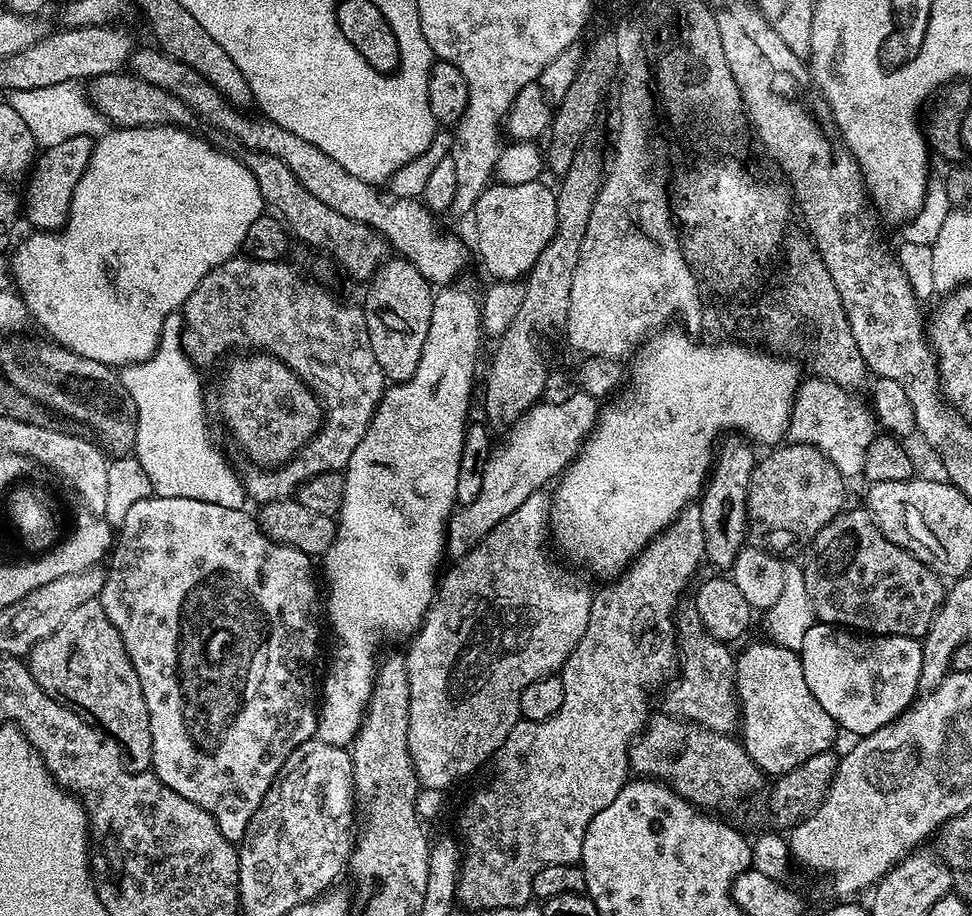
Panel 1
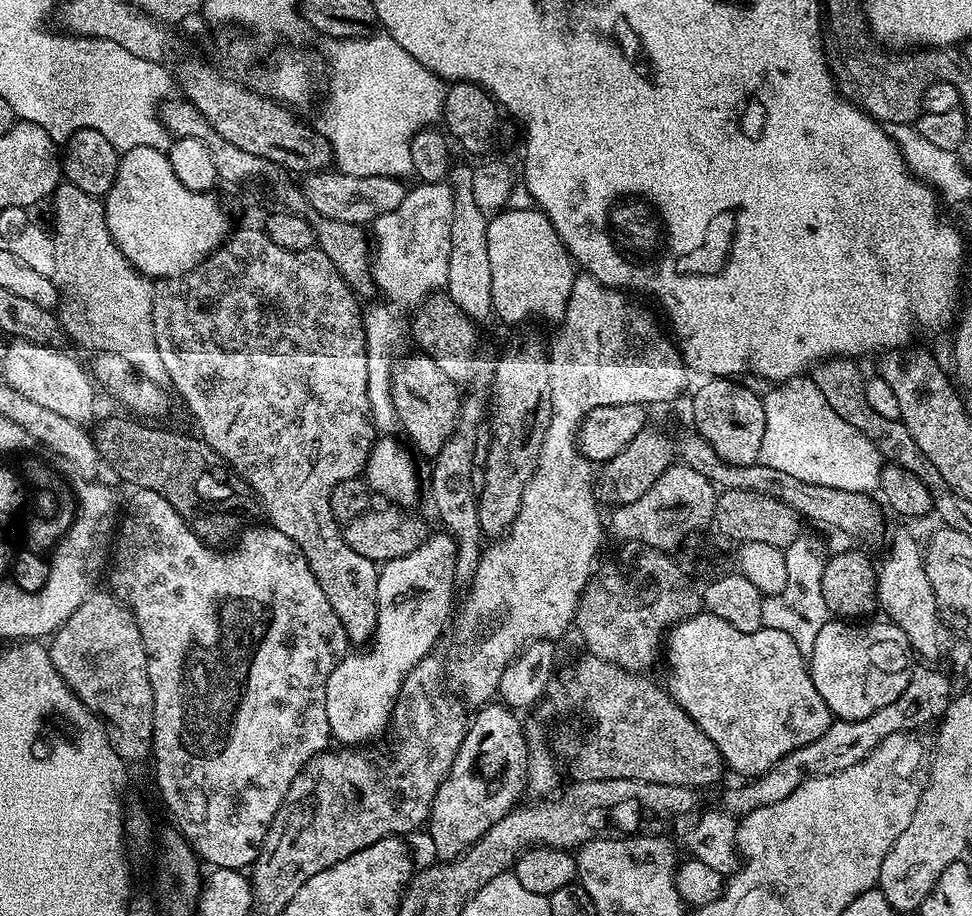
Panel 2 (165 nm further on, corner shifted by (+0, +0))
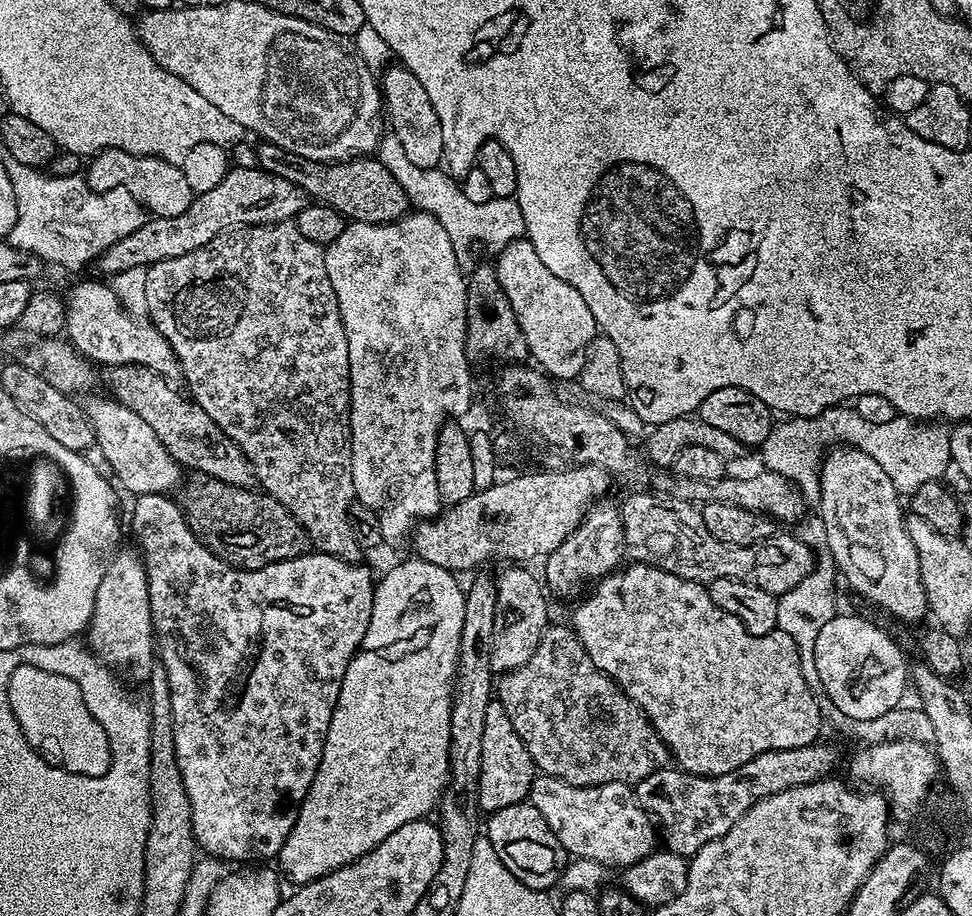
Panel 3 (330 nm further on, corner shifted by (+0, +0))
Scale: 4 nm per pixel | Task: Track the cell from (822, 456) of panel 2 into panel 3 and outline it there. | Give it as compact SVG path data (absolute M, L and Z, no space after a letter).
M832 405L820 415L812 417L791 417L775 425L767 440L760 446L762 452L761 464L767 471L782 474L799 489L805 503L814 504L820 499L820 475L819 467L826 454L826 449L840 446L862 449L864 453L870 455L878 462L890 477L890 482L903 495L911 495L911 492L926 482L940 480L949 471L950 458L950 432L951 429L942 422L925 422L910 419L909 416L897 414L895 418L888 422L869 422L862 418L853 407L847 405Z

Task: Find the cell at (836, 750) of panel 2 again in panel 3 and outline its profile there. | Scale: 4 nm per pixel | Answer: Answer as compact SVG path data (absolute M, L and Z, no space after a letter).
M824 743L763 752L758 758L750 758L746 766L738 766L738 770L730 770L730 774L717 776L695 776L680 771L679 767L669 766L650 774L650 778L642 778L635 785L636 797L658 825L663 847L691 858L702 846L722 838L722 834L726 834L726 830L730 830L730 826L734 826L734 822L738 822L738 818L762 798L831 777L836 752Z

